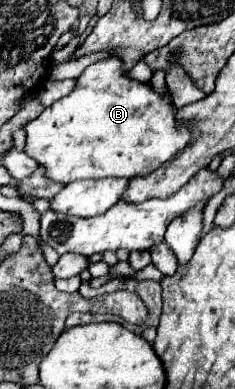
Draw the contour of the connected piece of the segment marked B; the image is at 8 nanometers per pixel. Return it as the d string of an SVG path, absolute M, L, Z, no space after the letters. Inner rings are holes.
M106 58L88 66L82 76L76 80L76 88L54 102L50 108L32 120L26 128L26 146L24 152L44 166L46 176L60 184L70 184L74 180L86 178L124 178L132 180L136 176L148 176L160 168L172 154L188 146L190 134L188 128L178 128L176 110L172 106L170 94L158 96L150 84L132 82L128 74L122 72L122 62L118 58Z

